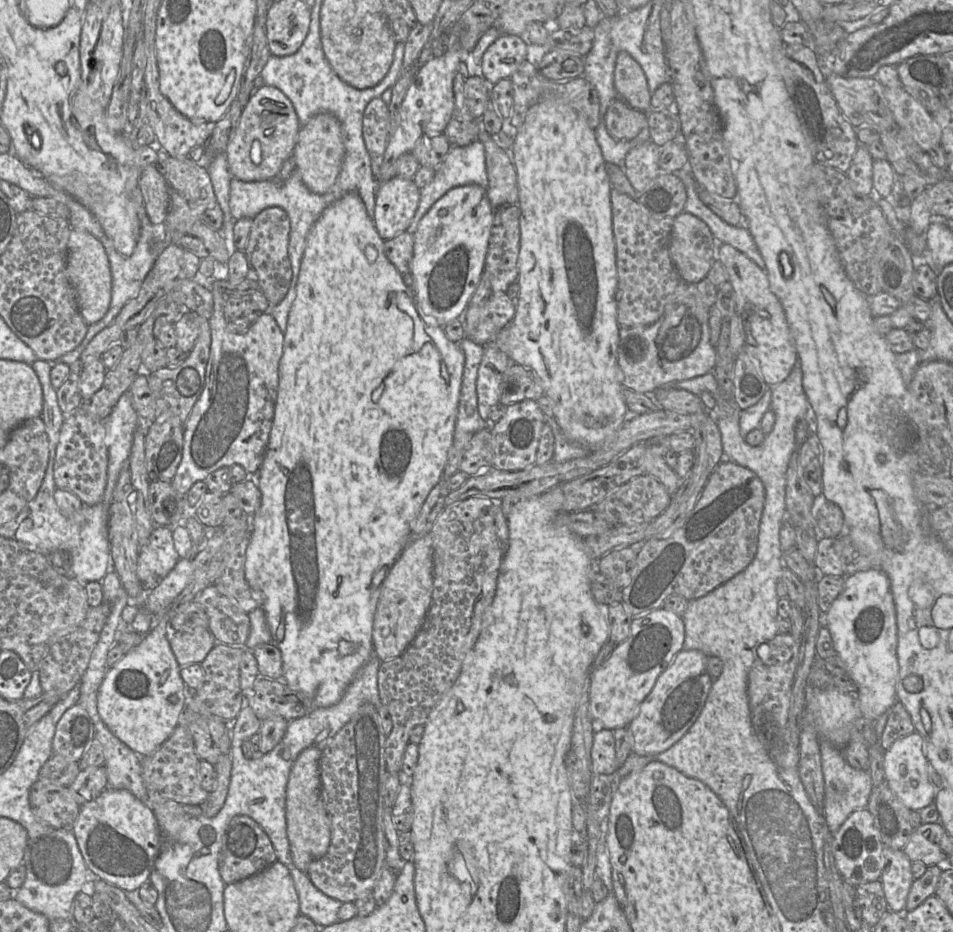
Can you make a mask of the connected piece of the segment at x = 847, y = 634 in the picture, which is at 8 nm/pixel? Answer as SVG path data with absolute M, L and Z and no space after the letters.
M868 568L845 576L845 586L827 613L820 610L820 625L826 626L834 650L857 685L861 717L869 722L890 710L897 701L897 616L888 576L880 568Z

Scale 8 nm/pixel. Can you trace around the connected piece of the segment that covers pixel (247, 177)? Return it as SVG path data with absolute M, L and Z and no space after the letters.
M262 84L242 110L226 151L233 178L252 182L275 179L283 163L293 154L301 125L288 97L278 88Z

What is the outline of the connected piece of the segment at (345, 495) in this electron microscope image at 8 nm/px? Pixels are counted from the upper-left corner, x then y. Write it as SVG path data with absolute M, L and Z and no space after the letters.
M350 192L327 207L320 218L316 221L307 237L306 247L301 261L300 272L296 285L296 298L290 309L286 332L284 333L284 348L280 362L280 380L267 449L257 474L255 476L250 476L255 478L258 488L261 491L261 505L257 513L251 517L251 536L246 549L245 562L246 580L257 602L265 611L268 627L272 634L272 641L281 651L283 661L282 679L291 689L301 692L303 695L305 695L313 707L325 708L333 706L339 702L361 667L372 656L374 656L372 631L379 589L389 568L410 542L411 526L415 521L424 501L426 500L430 491L441 479L447 461L448 451L452 446L454 439L464 364L465 357L459 345L450 341L446 337L443 327L439 325L437 320L433 316L430 316L423 311L420 303L411 295L410 291L405 286L402 274L386 257L384 252L384 240L378 234L373 220L367 214L365 205L360 197L355 192Z

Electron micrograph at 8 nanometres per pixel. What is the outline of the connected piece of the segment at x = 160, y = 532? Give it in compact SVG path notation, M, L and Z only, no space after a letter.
M155 527L146 545L140 547L137 576L146 590L155 588L180 559L173 541L174 527Z

